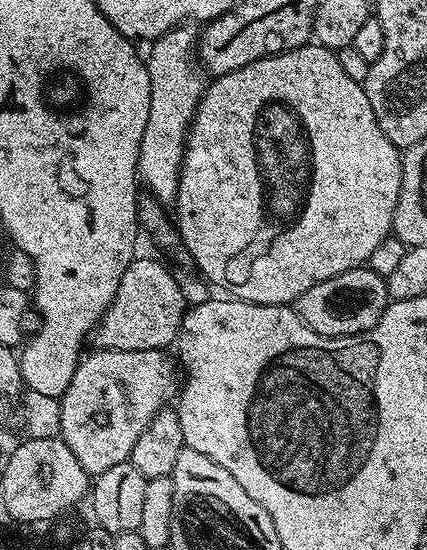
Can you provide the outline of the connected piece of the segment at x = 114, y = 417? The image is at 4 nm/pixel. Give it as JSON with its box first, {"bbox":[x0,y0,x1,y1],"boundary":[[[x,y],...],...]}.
{"bbox":[59,349,177,475],"boundary":[[[95,349],[80,360],[69,387],[59,398],[59,437],[73,451],[87,474],[98,475],[126,462],[141,431],[149,427],[152,419],[170,402],[167,401],[170,397],[172,400],[177,389],[177,365],[167,355],[162,349]]]}

